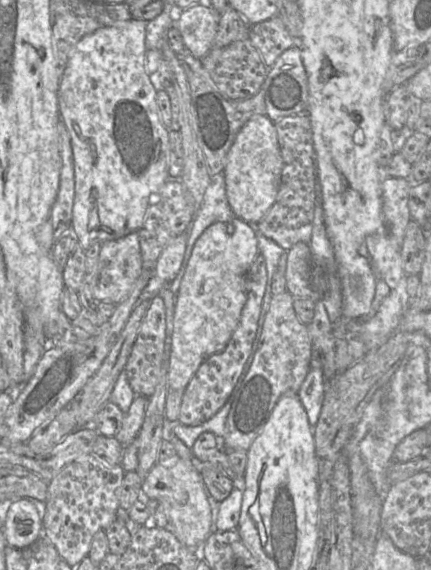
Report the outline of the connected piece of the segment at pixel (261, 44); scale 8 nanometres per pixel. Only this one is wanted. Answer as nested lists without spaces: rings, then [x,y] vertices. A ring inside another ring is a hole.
[[[279,16],[251,25],[249,31],[251,44],[259,51],[268,68],[272,67],[278,57],[296,44]]]

